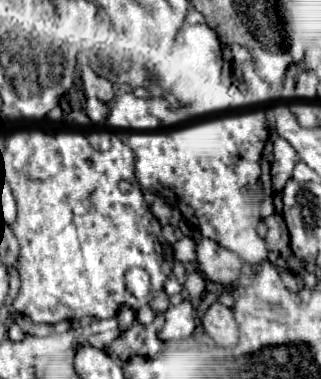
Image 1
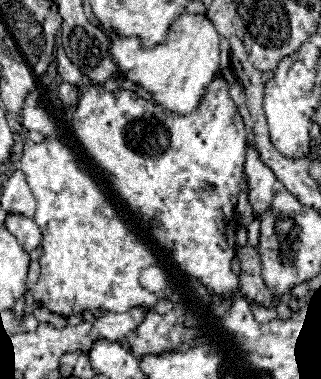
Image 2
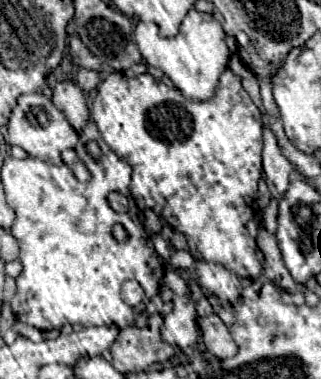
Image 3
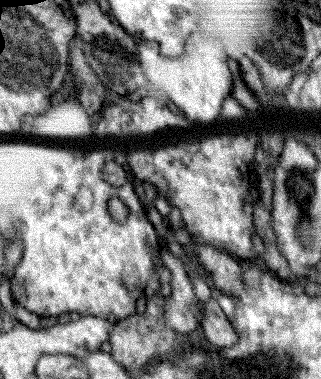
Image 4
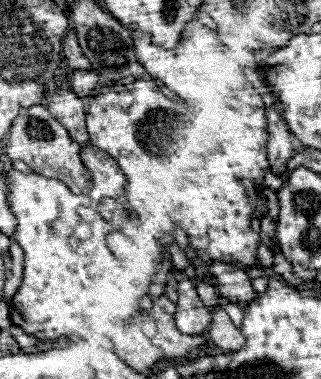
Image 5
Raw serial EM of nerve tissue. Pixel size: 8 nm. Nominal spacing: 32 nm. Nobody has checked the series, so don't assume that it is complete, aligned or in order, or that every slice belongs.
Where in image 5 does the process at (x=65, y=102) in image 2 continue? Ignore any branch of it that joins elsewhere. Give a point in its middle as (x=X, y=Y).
(x=84, y=83)

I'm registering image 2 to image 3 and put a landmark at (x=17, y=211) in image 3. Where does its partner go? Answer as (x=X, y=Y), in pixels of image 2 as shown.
(x=41, y=195)

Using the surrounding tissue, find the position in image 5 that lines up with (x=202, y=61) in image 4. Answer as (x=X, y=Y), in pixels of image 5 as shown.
(x=196, y=49)

